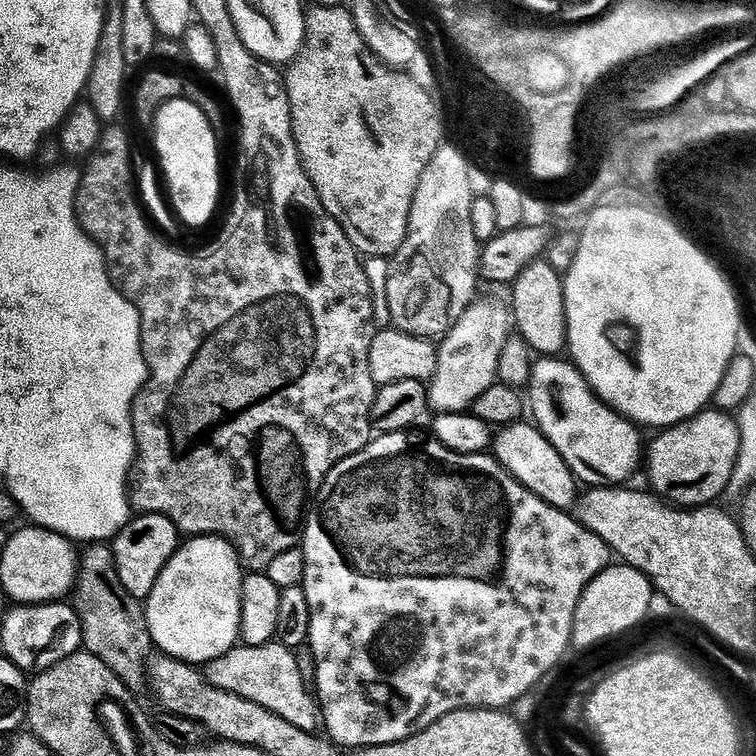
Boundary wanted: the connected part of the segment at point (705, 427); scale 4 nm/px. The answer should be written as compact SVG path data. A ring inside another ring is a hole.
M705 410L663 429L657 436L660 437L646 448L648 480L655 495L681 510L711 505L725 495L739 457L740 442L739 427L729 413Z

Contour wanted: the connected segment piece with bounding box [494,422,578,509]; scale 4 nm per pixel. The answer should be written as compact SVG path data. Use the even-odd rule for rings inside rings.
M517 422L501 427L494 436L494 455L500 465L519 484L526 486L538 498L542 498L547 504L556 508L567 509L568 496L577 495L578 481L568 468L567 462L558 454L558 450L550 443L539 428L531 423Z

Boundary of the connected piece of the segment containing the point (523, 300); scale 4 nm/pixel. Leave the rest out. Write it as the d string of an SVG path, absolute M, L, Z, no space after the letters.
M533 262L520 273L510 291L514 328L518 336L528 344L529 349L544 358L563 353L568 343L568 319L561 273L556 272L547 262Z

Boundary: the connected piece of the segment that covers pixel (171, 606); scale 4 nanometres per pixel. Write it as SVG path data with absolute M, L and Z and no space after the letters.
M198 536L181 543L162 570L146 601L148 629L153 645L163 655L197 666L207 666L211 660L227 654L228 649L237 647L240 640L242 586L245 575L240 555L236 552L236 547L228 541L221 540L218 536Z

